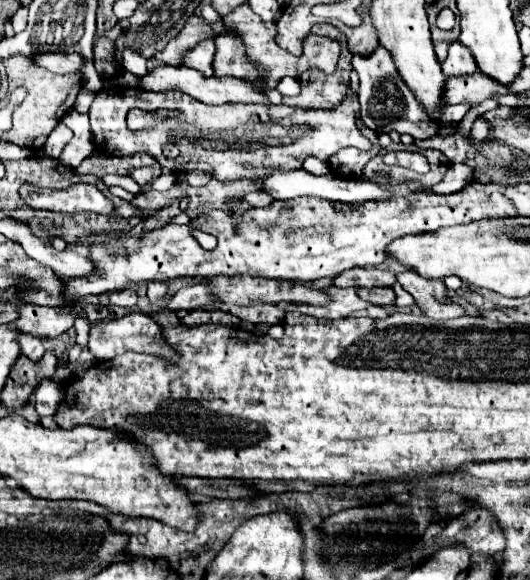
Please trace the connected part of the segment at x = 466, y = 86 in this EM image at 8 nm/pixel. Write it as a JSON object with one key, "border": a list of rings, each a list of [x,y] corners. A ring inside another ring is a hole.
{"border":[[[471,74],[469,78],[449,78],[449,104],[457,102],[471,102],[477,104],[481,100],[487,100],[493,92],[507,94],[503,86],[497,86],[497,82],[489,82],[483,74]]]}

